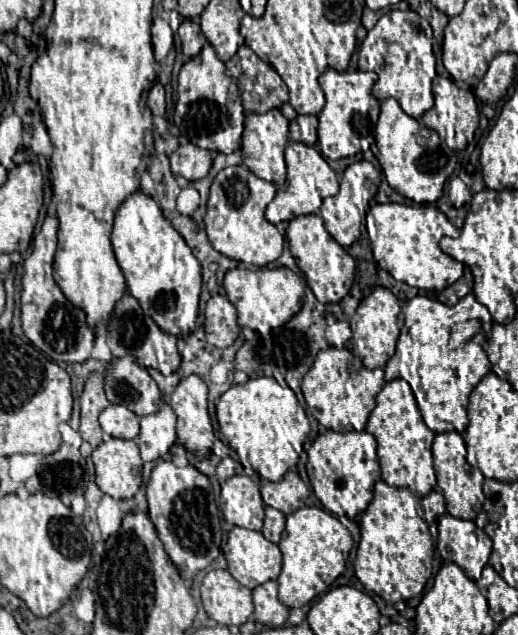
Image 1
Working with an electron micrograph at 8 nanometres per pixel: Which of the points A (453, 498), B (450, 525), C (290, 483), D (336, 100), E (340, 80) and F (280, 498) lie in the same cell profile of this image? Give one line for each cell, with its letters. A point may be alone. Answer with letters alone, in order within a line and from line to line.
A
B
C F
D E

